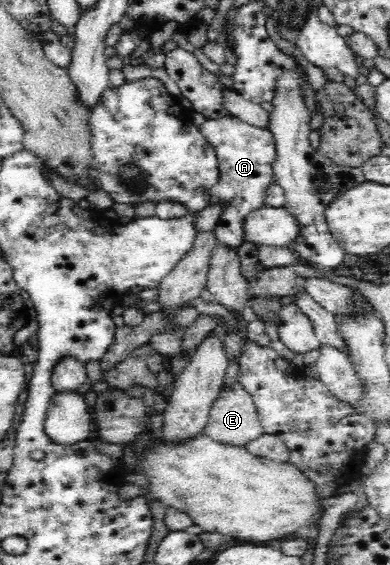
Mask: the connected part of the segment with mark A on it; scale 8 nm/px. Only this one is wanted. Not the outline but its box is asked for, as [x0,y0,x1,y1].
[199,115,276,246]

